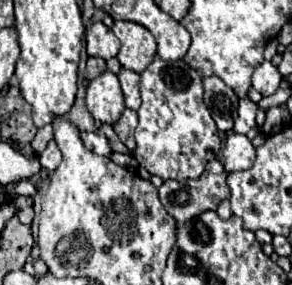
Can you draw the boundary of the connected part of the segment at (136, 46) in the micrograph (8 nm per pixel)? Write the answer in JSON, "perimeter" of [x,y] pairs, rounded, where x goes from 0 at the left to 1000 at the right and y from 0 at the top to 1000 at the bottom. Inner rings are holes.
{"perimeter":[[[397,74],[384,95],[390,123],[411,137],[418,165],[397,193],[425,242],[486,256],[534,193],[534,144],[521,116],[452,74]]]}

